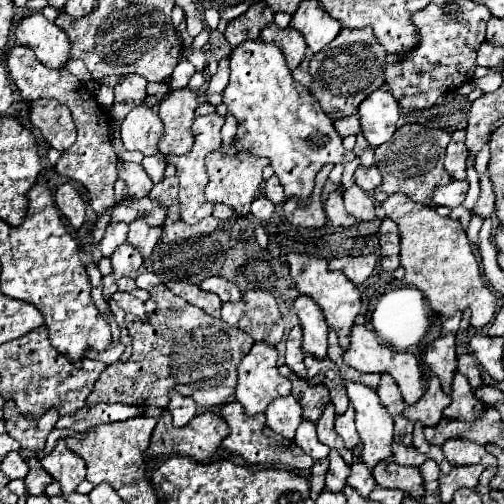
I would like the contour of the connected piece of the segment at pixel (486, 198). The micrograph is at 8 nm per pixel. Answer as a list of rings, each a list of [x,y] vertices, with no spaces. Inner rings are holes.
[[[490,173],[480,175],[480,195],[474,203],[472,213],[480,215],[482,219],[490,217],[494,213],[494,191],[492,191],[492,181],[490,181]]]

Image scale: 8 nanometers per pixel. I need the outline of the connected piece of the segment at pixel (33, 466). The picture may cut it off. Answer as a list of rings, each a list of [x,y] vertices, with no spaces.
[[[38,457],[28,459],[28,465],[30,465],[30,473],[28,473],[28,477],[24,479],[24,481],[26,481],[26,487],[28,487],[28,493],[40,495],[40,493],[44,493],[44,489],[46,489],[54,479],[52,479],[52,477],[46,473],[46,469],[40,465]]]

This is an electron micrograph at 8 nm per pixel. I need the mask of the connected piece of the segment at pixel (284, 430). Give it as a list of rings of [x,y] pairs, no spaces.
[[[292,395],[274,399],[266,409],[266,419],[272,431],[278,431],[286,439],[294,439],[294,433],[302,423],[302,407]]]

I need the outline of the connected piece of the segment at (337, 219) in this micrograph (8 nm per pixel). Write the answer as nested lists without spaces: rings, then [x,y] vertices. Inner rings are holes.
[[[332,193],[324,205],[324,211],[328,215],[328,221],[334,225],[334,227],[352,227],[356,223],[360,223],[356,217],[352,217],[346,209],[344,209],[344,203],[342,203],[342,195],[340,193]]]

